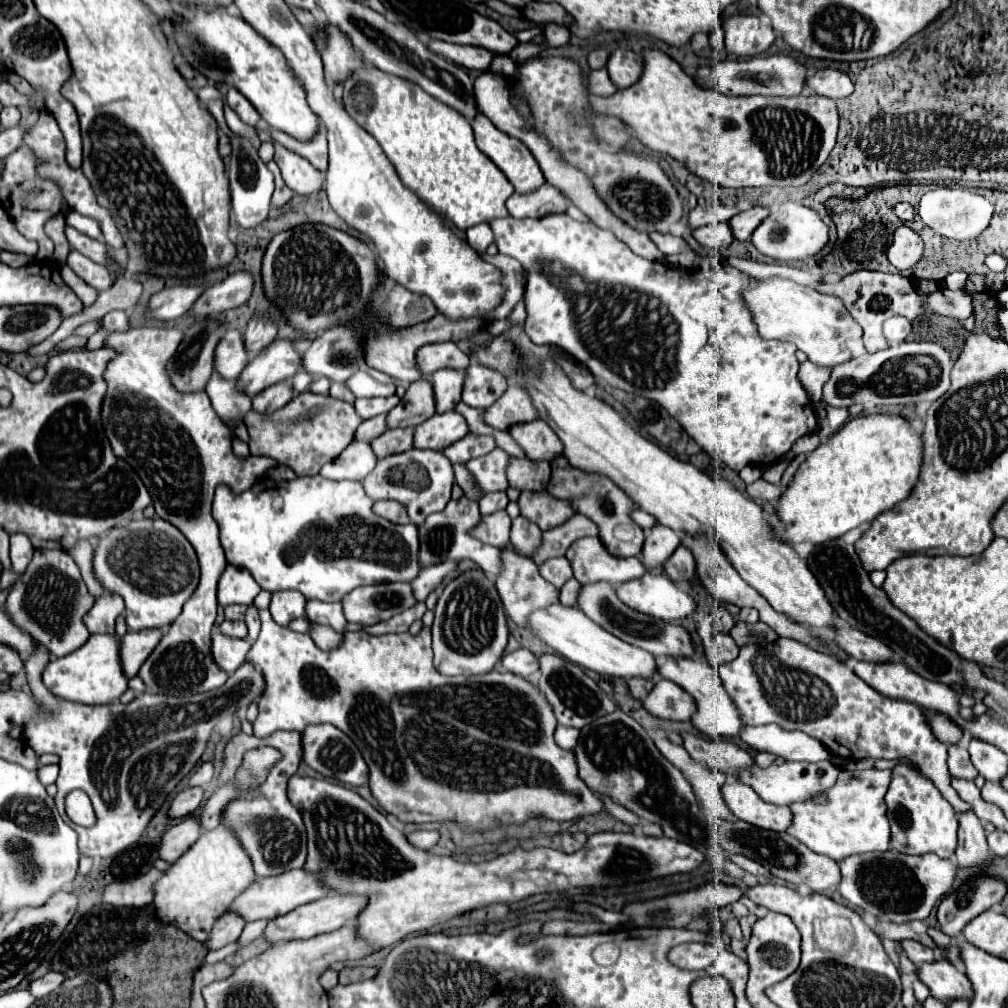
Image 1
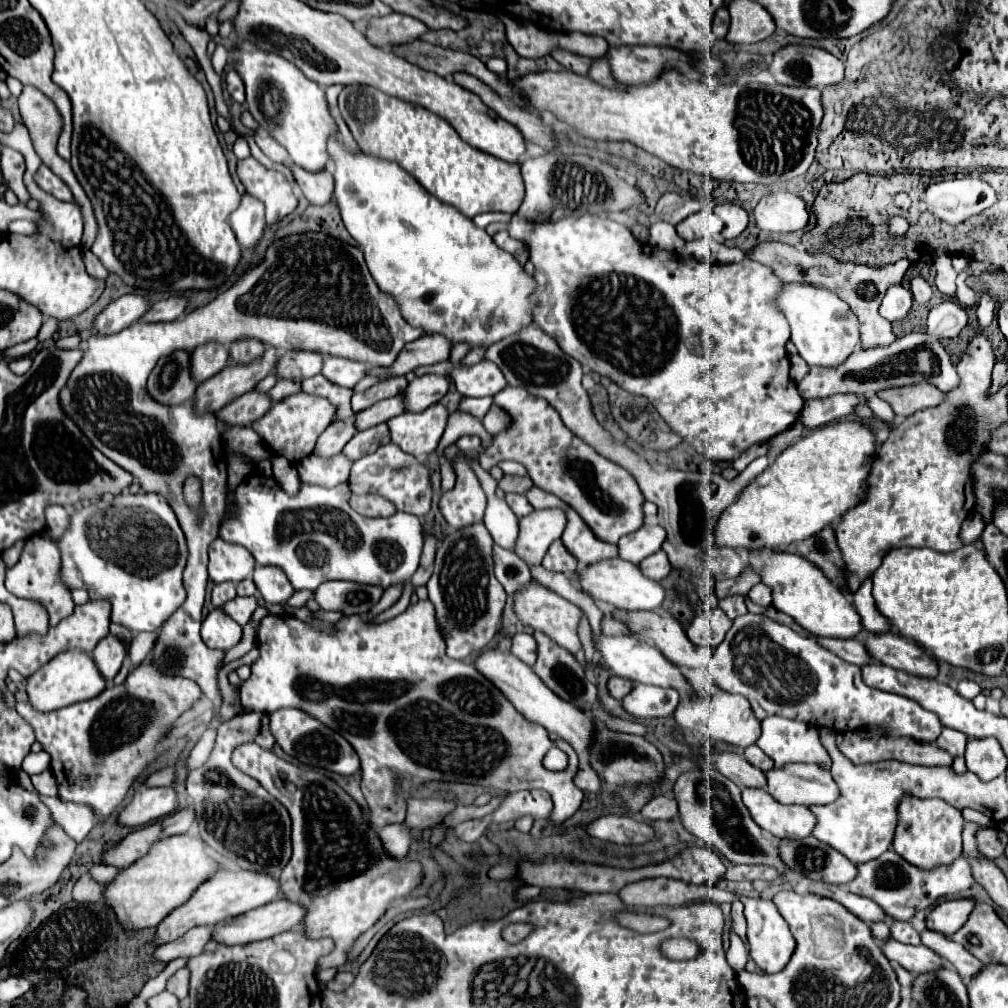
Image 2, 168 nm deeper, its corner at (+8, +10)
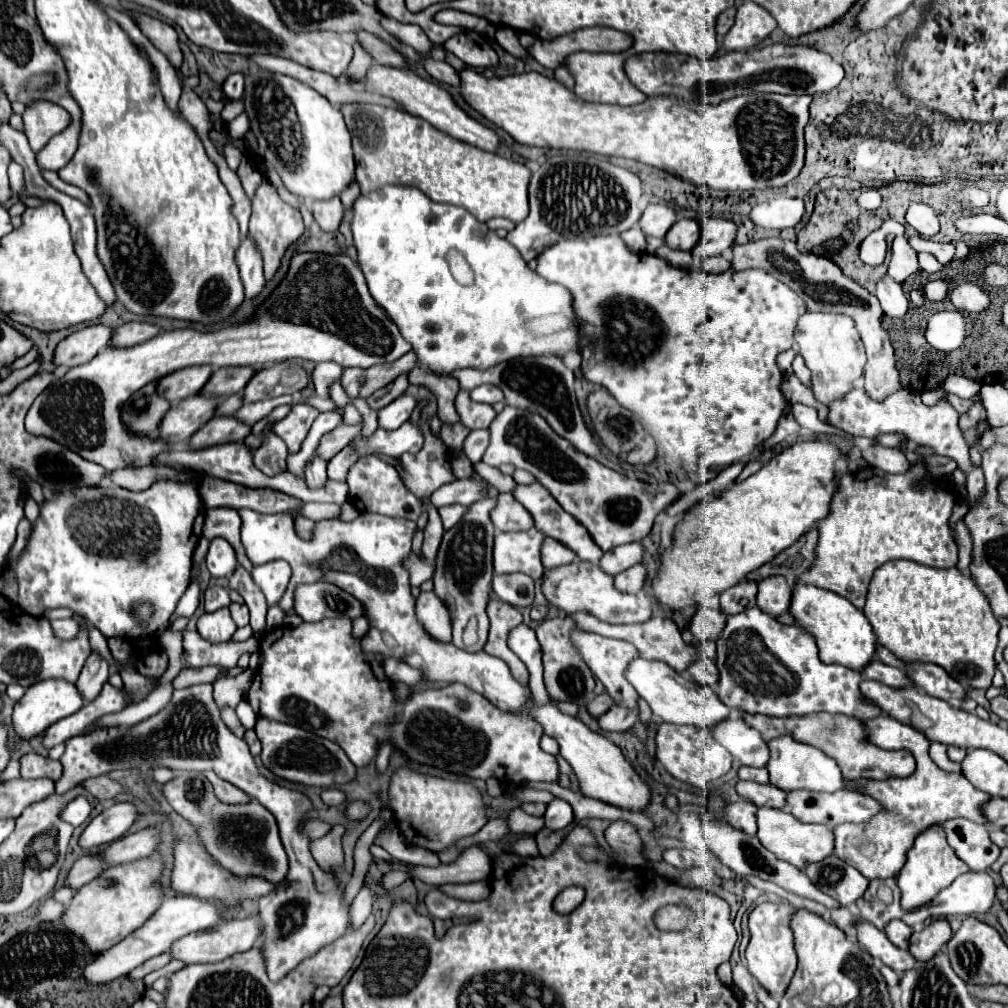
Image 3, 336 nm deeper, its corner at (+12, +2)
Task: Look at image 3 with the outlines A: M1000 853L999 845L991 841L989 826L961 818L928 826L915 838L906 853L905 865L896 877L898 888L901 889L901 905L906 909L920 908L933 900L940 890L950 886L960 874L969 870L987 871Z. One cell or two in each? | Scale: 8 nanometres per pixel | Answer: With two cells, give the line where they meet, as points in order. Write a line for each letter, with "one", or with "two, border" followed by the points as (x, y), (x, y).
A: two, border (942, 823), (941, 827), (944, 830), (946, 842), (970, 869)

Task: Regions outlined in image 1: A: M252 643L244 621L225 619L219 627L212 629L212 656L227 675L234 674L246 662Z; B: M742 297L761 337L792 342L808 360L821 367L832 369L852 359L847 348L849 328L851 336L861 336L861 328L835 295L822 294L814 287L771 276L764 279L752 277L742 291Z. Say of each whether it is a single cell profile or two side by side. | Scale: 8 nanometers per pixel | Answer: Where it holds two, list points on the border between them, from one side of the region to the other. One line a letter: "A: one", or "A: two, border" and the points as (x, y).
A: two, border (217, 628), (225, 635), (247, 639)
B: one

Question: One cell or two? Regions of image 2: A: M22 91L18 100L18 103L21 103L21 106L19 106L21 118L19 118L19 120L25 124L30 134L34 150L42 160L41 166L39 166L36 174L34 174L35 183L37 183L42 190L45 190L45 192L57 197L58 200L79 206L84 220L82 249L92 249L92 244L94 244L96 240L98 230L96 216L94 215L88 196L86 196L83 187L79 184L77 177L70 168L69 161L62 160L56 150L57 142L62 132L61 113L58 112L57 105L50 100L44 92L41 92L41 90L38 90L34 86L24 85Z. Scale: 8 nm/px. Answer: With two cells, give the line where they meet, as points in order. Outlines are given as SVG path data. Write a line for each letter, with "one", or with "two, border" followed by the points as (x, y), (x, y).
A: two, border (42, 163), (68, 187), (78, 205)

